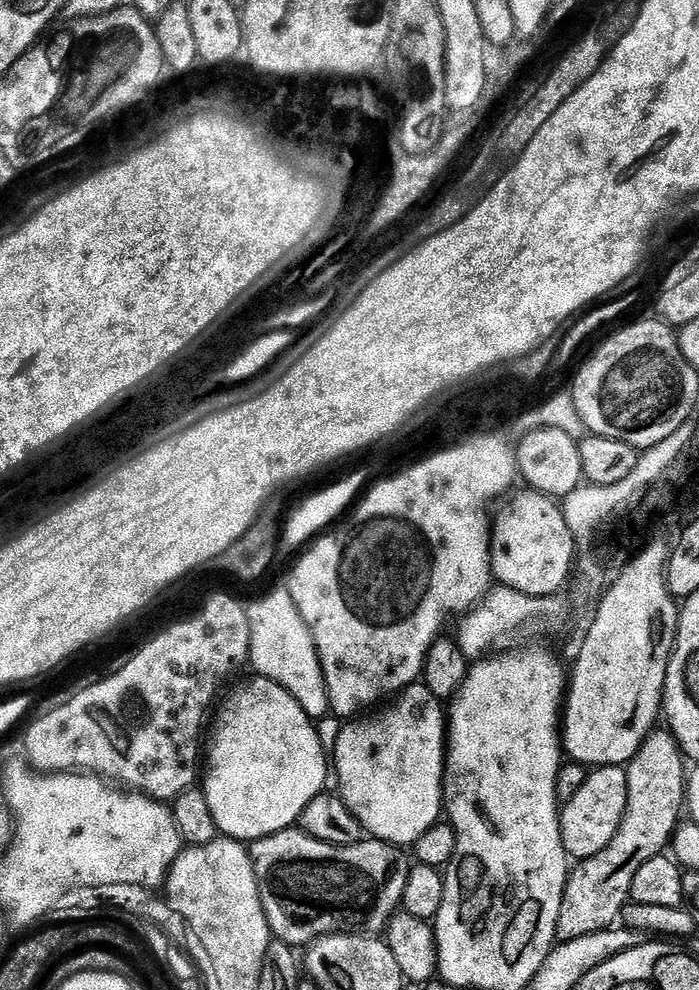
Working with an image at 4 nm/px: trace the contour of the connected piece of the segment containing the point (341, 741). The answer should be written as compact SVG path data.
M422 682L414 683L410 685L409 688L405 688L391 703L384 707L381 707L379 710L369 711L359 718L349 719L347 723L345 723L348 725L337 734L336 756L334 752L334 776L335 779L336 776L340 779L338 795L344 799L346 806L350 810L350 814L354 814L354 818L358 818L358 822L364 827L365 833L367 833L371 839L382 840L386 844L394 844L397 846L405 846L404 844L412 846L415 845L416 840L422 838L422 834L426 834L426 830L430 830L430 826L434 826L442 816L442 805L444 803L444 757L446 755L446 708L437 696Z

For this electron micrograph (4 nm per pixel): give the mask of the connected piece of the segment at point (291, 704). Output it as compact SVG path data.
M253 675L252 680L248 680L245 684L240 684L228 697L224 700L224 705L220 709L217 707L214 712L214 720L216 716L216 725L212 728L212 749L207 749L206 764L208 760L208 773L203 773L202 787L206 794L206 802L210 802L210 810L214 813L214 822L218 826L218 830L225 837L241 842L251 842L261 840L270 834L278 834L285 832L286 829L293 827L299 821L302 810L306 810L306 806L310 806L310 802L315 796L319 796L325 791L324 784L330 780L330 756L324 753L324 744L320 741L320 736L316 733L317 725L311 716L307 716L302 710L302 706L298 706L298 702L294 702L294 698L290 698L290 694L286 690L282 690L282 686L275 684L273 680L268 680L265 676Z

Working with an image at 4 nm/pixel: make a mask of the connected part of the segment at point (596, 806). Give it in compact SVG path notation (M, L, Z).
M605 764L589 771L588 778L578 790L578 794L563 801L560 810L562 842L573 861L594 858L594 854L599 854L601 850L606 850L606 846L610 846L614 834L618 834L618 826L622 826L622 814L626 814L627 801L627 767Z

